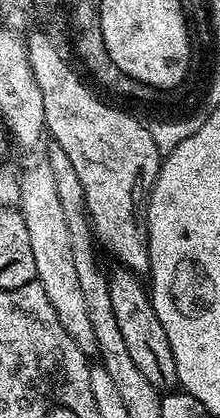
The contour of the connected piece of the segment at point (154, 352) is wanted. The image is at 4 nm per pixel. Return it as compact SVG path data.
M114 265L114 270L108 271L109 296L111 309L115 312L115 324L119 324L119 333L127 343L127 353L143 372L143 377L152 384L158 392L172 392L178 389L175 356L171 352L171 340L167 340L167 332L163 332L163 324L159 324L159 316L155 316L153 299L149 296L146 283L141 282L136 273L126 270L124 266Z

